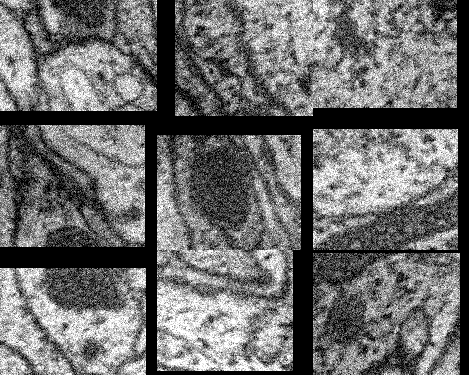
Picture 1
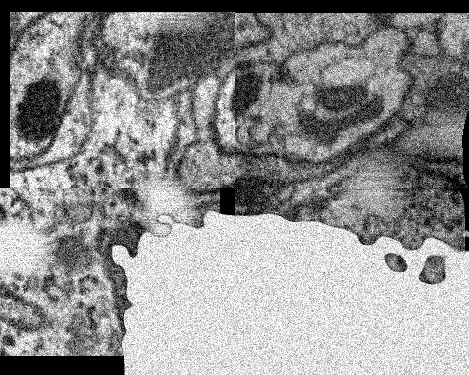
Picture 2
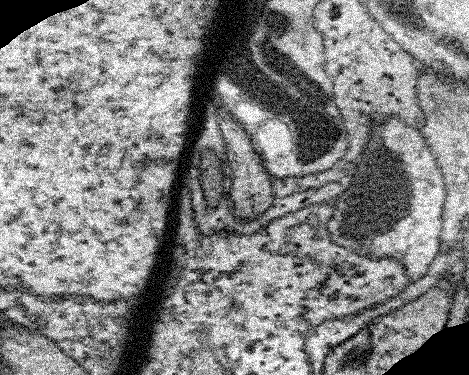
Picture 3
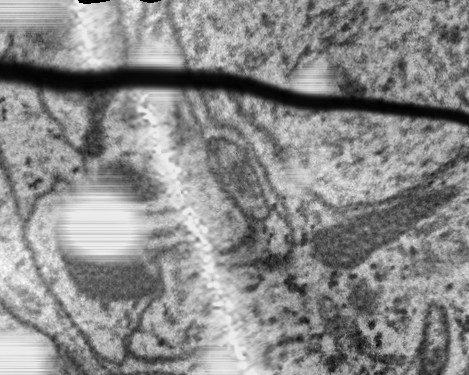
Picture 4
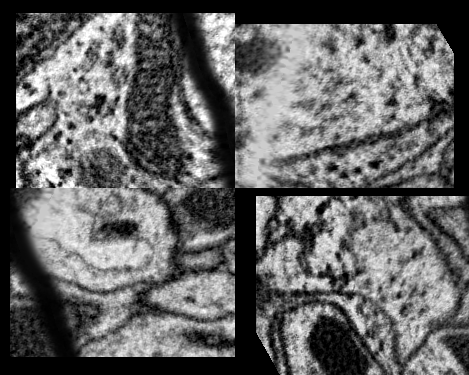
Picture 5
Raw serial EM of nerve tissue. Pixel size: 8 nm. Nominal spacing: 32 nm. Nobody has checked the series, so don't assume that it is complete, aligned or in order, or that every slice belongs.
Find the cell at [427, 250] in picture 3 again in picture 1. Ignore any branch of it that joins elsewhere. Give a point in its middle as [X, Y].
[80, 300]

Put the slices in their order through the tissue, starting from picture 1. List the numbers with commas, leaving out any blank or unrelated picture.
1, 5, 2, 4, 3

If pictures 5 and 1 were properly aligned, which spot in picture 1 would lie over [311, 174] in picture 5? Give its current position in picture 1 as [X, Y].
[220, 51]

